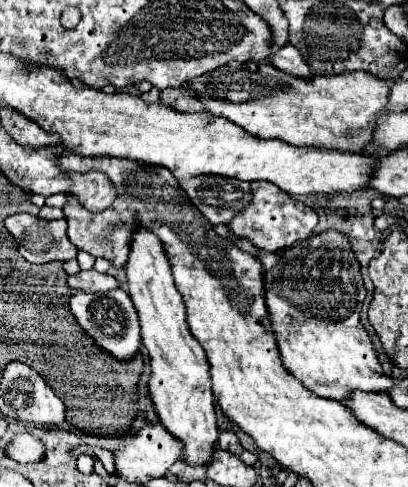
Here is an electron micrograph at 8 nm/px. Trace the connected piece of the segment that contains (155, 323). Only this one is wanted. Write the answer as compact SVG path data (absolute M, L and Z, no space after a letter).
M138 230L130 248L130 260L126 264L128 294L134 302L140 320L142 344L150 356L150 380L148 390L154 402L160 424L184 444L184 462L190 466L206 466L212 460L218 424L214 412L214 396L210 384L210 366L198 340L190 334L186 324L186 306L178 294L168 264L168 256L160 246L160 240L148 232Z

